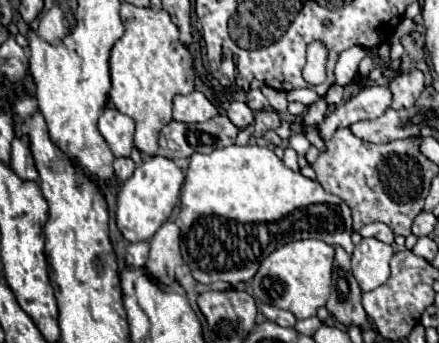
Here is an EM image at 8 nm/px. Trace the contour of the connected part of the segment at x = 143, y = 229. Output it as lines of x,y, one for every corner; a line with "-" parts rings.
152,156
140,164
134,174
120,186
116,198
116,226
124,240
128,242
148,242
162,226
168,222
174,206
180,200
184,174
182,170
164,156

